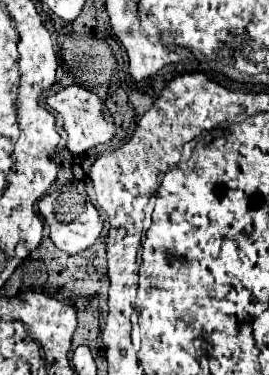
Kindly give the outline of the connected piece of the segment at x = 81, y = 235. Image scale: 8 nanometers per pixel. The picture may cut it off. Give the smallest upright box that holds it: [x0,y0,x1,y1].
[39,189,103,255]

